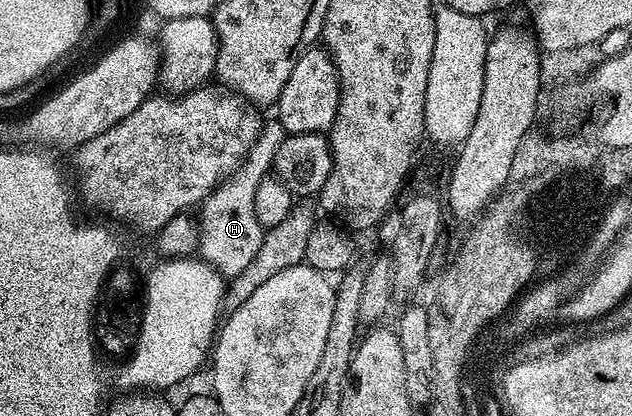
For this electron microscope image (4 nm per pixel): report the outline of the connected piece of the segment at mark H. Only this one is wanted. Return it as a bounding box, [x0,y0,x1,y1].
[198,117,287,279]

